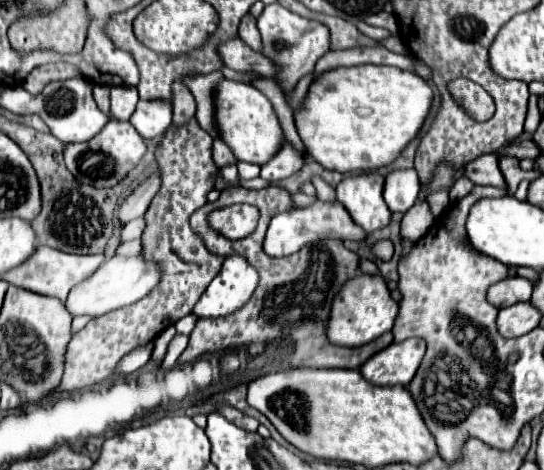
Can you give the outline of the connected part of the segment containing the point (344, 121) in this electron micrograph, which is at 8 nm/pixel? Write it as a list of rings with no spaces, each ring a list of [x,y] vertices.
[[[384,65],[336,67],[312,81],[306,101],[294,111],[294,121],[314,161],[340,173],[358,173],[392,163],[416,137],[430,105],[430,85],[410,71]]]

